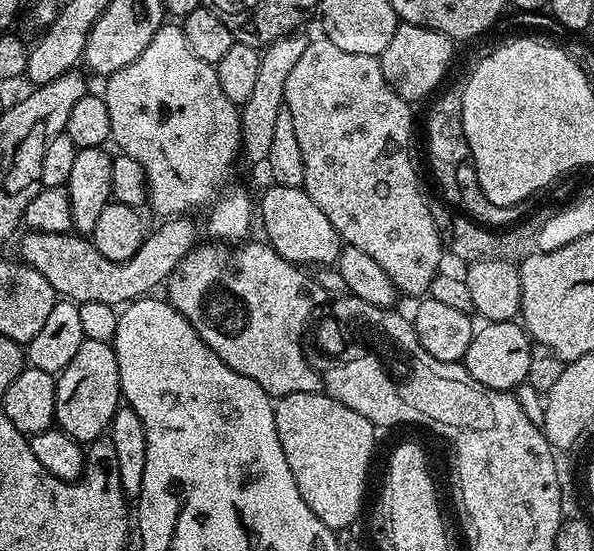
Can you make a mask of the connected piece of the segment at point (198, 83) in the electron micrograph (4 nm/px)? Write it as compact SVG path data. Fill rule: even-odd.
M165 22L155 34L151 46L123 70L112 72L104 81L103 95L107 102L107 114L111 114L111 140L117 143L120 155L135 158L145 171L147 204L158 212L158 217L169 218L174 214L192 213L192 208L209 204L209 217L205 224L210 237L221 242L241 242L246 239L249 227L255 224L255 200L241 188L221 192L229 180L229 171L242 151L241 114L238 105L223 94L219 86L217 69L203 62L191 50L180 23Z

